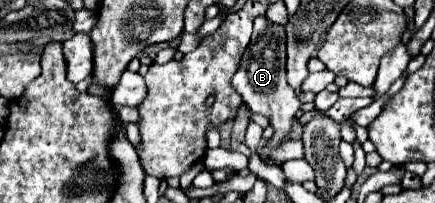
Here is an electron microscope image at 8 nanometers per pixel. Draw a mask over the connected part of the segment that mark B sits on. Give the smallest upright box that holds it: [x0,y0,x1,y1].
[231,16,301,164]

